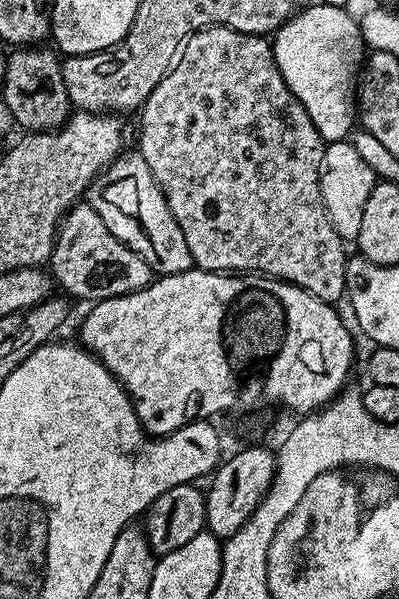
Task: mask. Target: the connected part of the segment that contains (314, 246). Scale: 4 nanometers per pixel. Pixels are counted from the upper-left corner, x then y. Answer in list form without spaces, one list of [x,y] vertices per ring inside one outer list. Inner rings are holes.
[[[208,26],[189,34],[171,72],[163,78],[150,92],[143,106],[138,111],[140,117],[140,146],[138,152],[146,160],[158,188],[164,193],[166,204],[178,220],[178,228],[182,228],[182,236],[186,236],[186,248],[190,248],[193,263],[202,270],[217,272],[255,272],[261,276],[279,278],[281,282],[290,282],[302,288],[323,302],[339,303],[345,297],[346,264],[349,255],[344,254],[345,239],[334,232],[334,224],[330,224],[326,208],[322,204],[320,191],[320,165],[324,155],[325,141],[320,137],[318,128],[310,120],[306,108],[290,92],[282,72],[276,67],[276,59],[272,56],[272,44],[267,37],[259,34],[238,32],[229,26]]]

